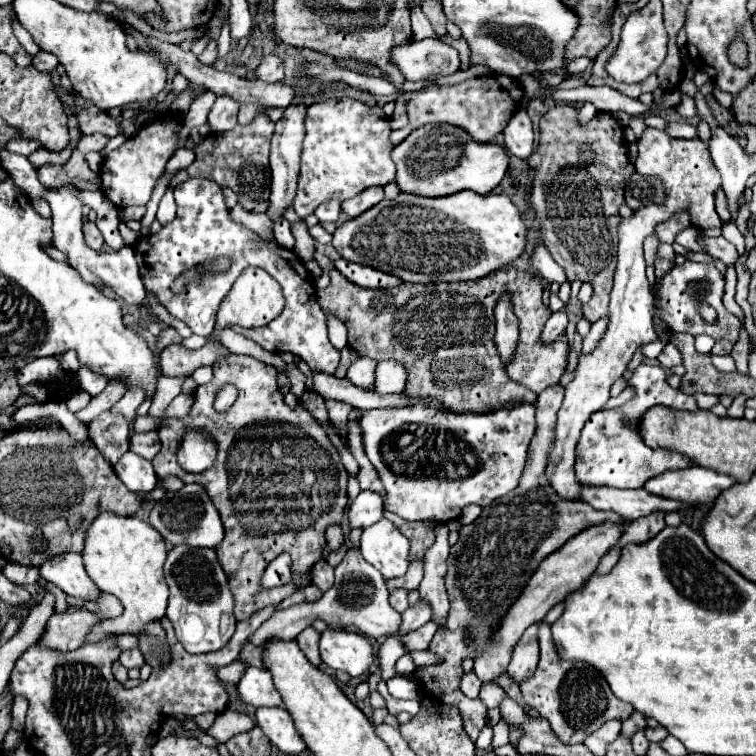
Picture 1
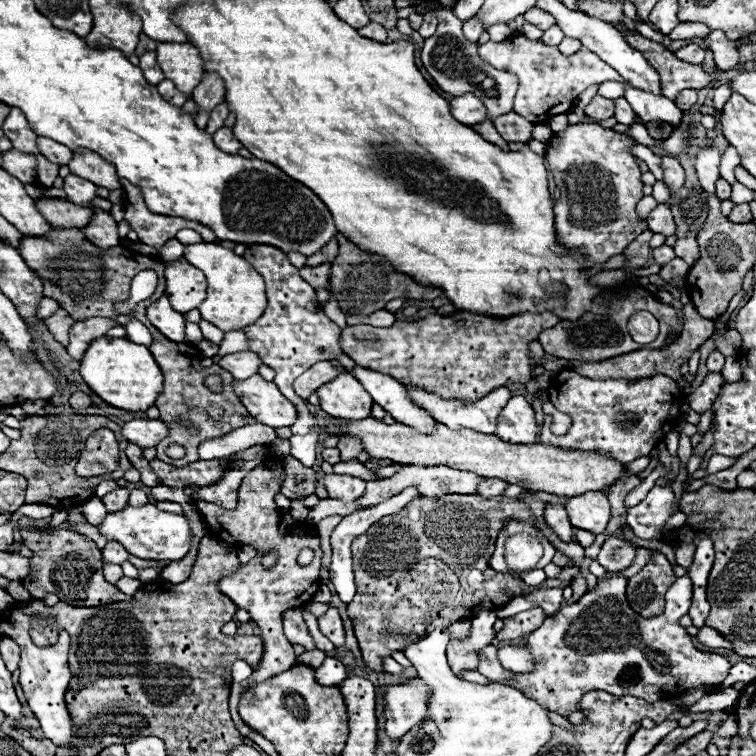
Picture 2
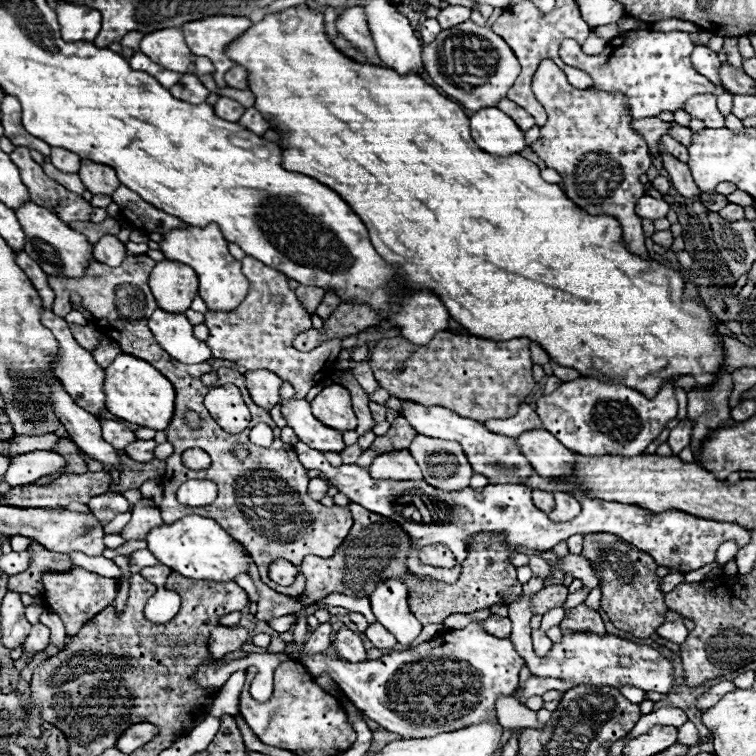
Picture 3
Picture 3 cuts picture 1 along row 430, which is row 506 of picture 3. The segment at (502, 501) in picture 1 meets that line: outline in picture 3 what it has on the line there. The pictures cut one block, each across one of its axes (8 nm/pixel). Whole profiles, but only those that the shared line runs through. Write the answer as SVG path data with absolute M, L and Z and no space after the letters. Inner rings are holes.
M534 490L532 492L532 502L534 502L536 508L540 508L544 512L552 512L554 510L554 496L552 496L552 492Z

